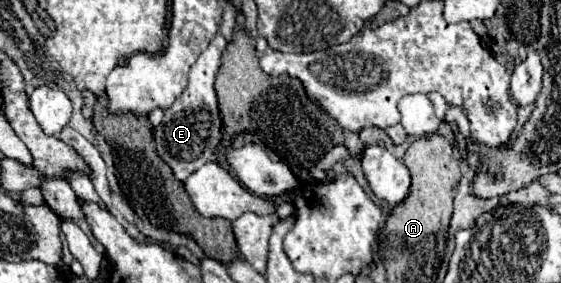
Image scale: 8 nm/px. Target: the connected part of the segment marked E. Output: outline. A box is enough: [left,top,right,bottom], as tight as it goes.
[153,32,227,180]

